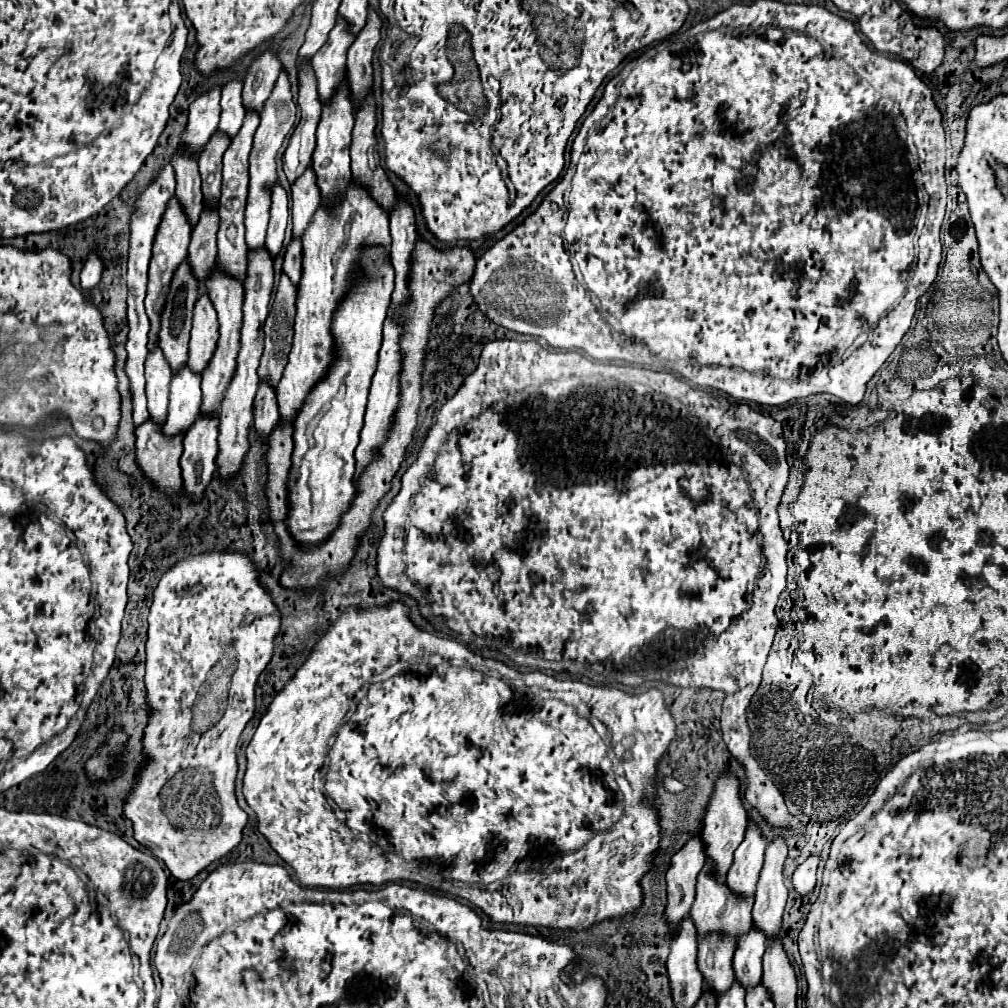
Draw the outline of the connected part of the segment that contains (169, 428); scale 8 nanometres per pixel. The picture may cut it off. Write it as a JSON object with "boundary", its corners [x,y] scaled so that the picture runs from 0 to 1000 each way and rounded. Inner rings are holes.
{"boundary":[[[188,364],[176,368],[170,376],[168,392],[168,412],[162,422],[164,434],[184,432],[186,426],[197,414],[199,404],[199,374],[193,372]]]}

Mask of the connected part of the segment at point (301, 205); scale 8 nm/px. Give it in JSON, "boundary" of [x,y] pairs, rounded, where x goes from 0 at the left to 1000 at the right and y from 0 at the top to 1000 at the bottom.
{"boundary":[[[309,166],[295,178],[289,186],[289,215],[291,215],[291,235],[299,237],[309,215],[313,213],[316,197],[316,188],[313,184],[313,172]]]}

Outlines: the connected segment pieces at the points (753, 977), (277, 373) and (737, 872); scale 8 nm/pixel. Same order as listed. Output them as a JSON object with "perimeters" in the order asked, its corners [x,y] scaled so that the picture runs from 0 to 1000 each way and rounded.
{"perimeters":[[[[745,922],[737,932],[731,934],[731,943],[727,949],[727,963],[729,963],[729,973],[733,977],[747,979],[755,975],[755,949],[761,941],[761,934],[757,926],[751,922]]],[[[279,273],[269,311],[261,322],[263,344],[261,344],[261,354],[257,356],[257,378],[259,380],[265,378],[265,382],[269,382],[271,386],[277,380],[277,374],[281,372],[281,362],[285,362],[285,346],[289,346],[289,318],[291,316],[293,316],[293,283],[287,279],[285,273]]],[[[743,816],[739,832],[729,842],[729,854],[721,866],[721,878],[725,878],[725,884],[729,884],[737,892],[749,890],[759,840],[761,840],[759,830],[755,828],[749,816]]]]}

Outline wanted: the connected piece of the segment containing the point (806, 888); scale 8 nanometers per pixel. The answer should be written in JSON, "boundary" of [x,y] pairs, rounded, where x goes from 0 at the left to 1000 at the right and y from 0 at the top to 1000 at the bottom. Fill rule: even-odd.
{"boundary":[[[803,850],[799,856],[795,856],[787,870],[785,870],[785,876],[787,876],[787,882],[791,888],[799,890],[803,888],[807,882],[809,882],[809,864],[811,864],[811,856],[813,856],[813,850]]]}

